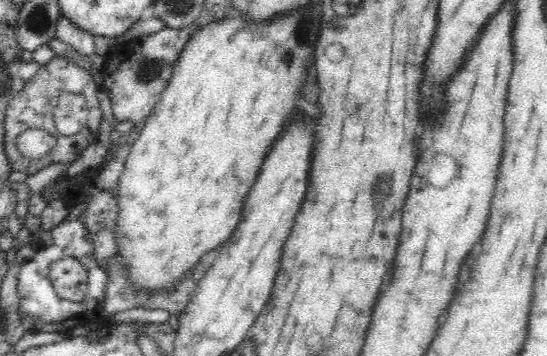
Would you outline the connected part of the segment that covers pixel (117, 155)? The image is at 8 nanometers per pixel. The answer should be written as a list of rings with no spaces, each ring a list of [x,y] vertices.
[[[134,128],[130,133],[125,133],[124,135],[120,135],[117,133],[112,133],[110,138],[110,146],[106,149],[105,158],[103,162],[95,168],[90,168],[89,170],[83,171],[80,174],[80,177],[70,176],[63,171],[59,173],[50,183],[47,183],[40,191],[40,197],[45,201],[46,204],[52,203],[52,201],[62,201],[64,205],[66,205],[66,209],[71,209],[72,207],[78,207],[78,205],[85,205],[84,209],[78,213],[78,221],[82,222],[83,227],[85,227],[85,232],[87,233],[87,241],[94,245],[94,256],[95,256],[95,242],[96,237],[98,237],[98,233],[100,233],[100,229],[109,229],[112,234],[114,234],[115,240],[115,232],[116,232],[116,219],[118,219],[118,201],[120,197],[119,192],[119,179],[121,173],[123,172],[126,158],[128,157],[130,148],[134,145],[136,139],[140,135],[140,128]]]

